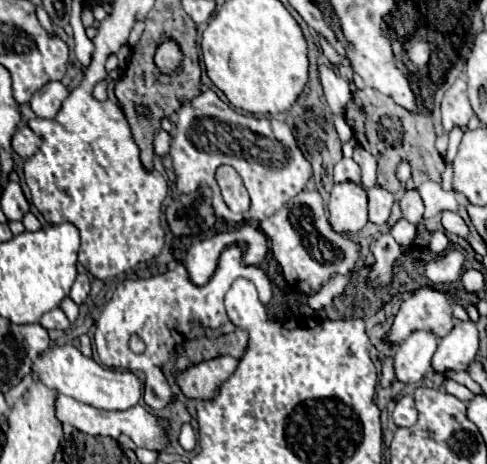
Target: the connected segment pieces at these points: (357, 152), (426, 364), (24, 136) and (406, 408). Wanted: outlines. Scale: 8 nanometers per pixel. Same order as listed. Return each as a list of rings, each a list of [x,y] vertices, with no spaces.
[[[362,146],[354,148],[354,160],[362,168],[362,186],[368,190],[376,184],[376,158]]]
[[[412,332],[394,354],[394,376],[402,384],[414,384],[430,368],[432,354],[436,352],[436,336],[432,332]]]
[[[28,126],[20,128],[16,132],[16,136],[12,138],[12,148],[16,154],[20,154],[22,158],[30,158],[38,152],[40,148],[40,136],[36,136]]]
[[[402,396],[402,398],[398,398],[392,418],[394,418],[394,424],[396,424],[396,426],[412,426],[412,424],[416,424],[414,398],[412,398],[412,396]]]

